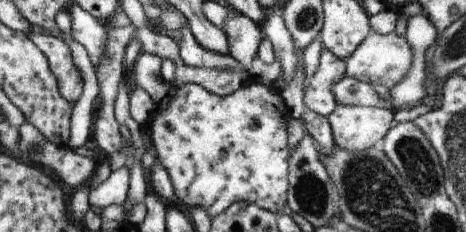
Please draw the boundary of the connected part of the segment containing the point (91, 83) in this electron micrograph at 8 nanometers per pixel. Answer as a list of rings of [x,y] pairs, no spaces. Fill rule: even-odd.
[[[58,32],[56,38],[62,38],[68,44],[68,48],[72,50],[74,64],[78,66],[78,70],[80,70],[80,74],[84,78],[82,98],[74,104],[72,116],[70,116],[70,142],[68,142],[68,148],[74,150],[74,148],[84,146],[84,142],[88,138],[88,128],[92,126],[92,106],[98,100],[100,86],[98,86],[96,68],[92,66],[92,60],[88,56],[88,50],[80,42],[76,42],[72,38],[72,34]]]

